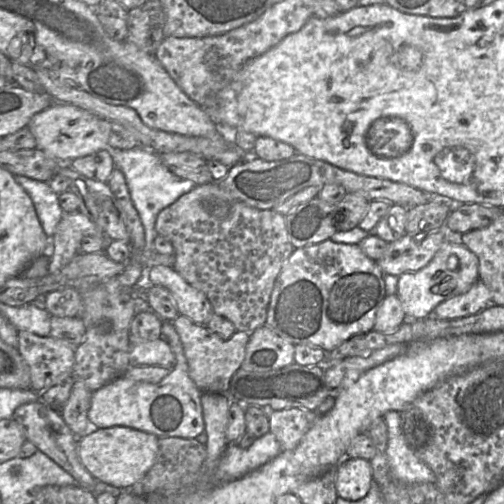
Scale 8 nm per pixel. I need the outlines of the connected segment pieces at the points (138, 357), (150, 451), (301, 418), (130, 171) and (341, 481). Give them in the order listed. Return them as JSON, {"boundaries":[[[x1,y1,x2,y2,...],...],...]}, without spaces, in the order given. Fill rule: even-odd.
{"boundaries":[[[163,337,140,344,130,344,130,366,160,366,171,370,175,356]],[[128,427,91,428,78,437,78,455,86,470,99,482,119,490,129,490,153,466,158,453,159,438]],[[300,408,269,412,269,432,281,445,281,451,295,449,319,415]],[[108,146,106,151,110,154,114,167,119,169,125,177,131,201,144,228,144,251,154,250,153,240,158,235,154,227,158,213,192,190,196,184,192,180,181,179,172,174,163,165,158,153,150,149,135,147,120,150]],[[344,457,337,470,337,495,349,501,361,500,368,494,372,480,372,468,368,460]]]}

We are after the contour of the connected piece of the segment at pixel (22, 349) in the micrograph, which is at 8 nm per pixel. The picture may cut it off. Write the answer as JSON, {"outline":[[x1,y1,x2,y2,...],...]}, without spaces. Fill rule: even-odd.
{"outline":[[18,331,17,349,29,369,30,390,42,393,62,376,71,374,75,348,50,336]]}

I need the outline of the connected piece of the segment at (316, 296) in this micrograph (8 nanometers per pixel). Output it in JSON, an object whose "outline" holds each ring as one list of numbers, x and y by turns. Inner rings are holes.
{"outline":[[327,239,294,248,274,283,265,325,294,346,310,345,329,353,349,338,373,330,376,312,385,296,384,273,375,260,369,258,358,244]]}

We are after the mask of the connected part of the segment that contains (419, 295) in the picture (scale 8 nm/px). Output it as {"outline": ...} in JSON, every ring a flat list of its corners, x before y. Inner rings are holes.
{"outline":[[449,235,431,261,423,268,398,277,397,296,408,320,431,316,438,304,467,291,479,280,479,260,459,242,459,235]]}

